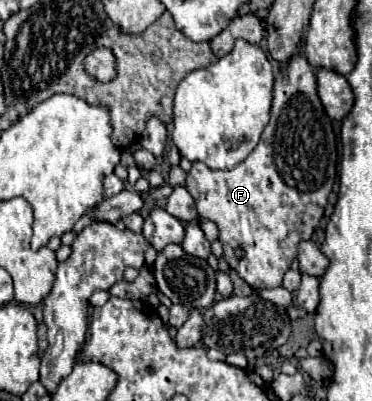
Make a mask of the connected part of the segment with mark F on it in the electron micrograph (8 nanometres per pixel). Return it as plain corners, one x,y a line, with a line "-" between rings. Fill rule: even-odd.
300,52
286,66
282,66
280,74
276,76
270,122
252,154
226,172
210,170
206,164
194,162
186,178
186,188
196,198
198,218
212,220
218,226
218,240
224,246
224,258
228,266
254,288
278,288
282,286
284,272
290,268
298,254
298,244
302,240
310,240
320,218
324,216
324,204
336,180
336,160
338,152
332,122
320,104
314,68
-
238,246
242,246
246,252
242,260
236,260
234,256
234,250

